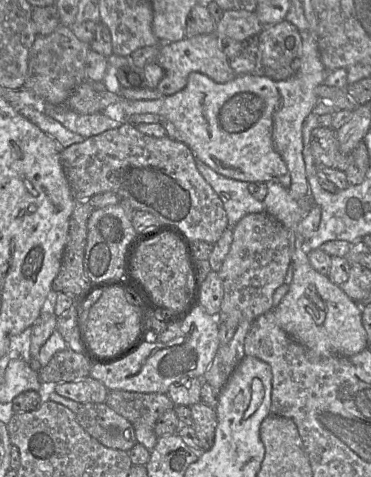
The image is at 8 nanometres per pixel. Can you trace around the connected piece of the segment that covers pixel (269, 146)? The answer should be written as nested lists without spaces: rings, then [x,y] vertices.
[[[300,32],[299,67],[289,79],[274,81],[264,73],[256,72],[237,76],[220,84],[204,74],[192,72],[187,85],[178,93],[157,100],[125,100],[120,103],[120,115],[156,114],[170,121],[181,135],[196,159],[204,162],[217,173],[245,182],[275,182],[285,187],[296,200],[309,197],[309,185],[303,157],[303,124],[319,102],[316,88],[325,82],[328,71],[324,67],[316,33]]]

